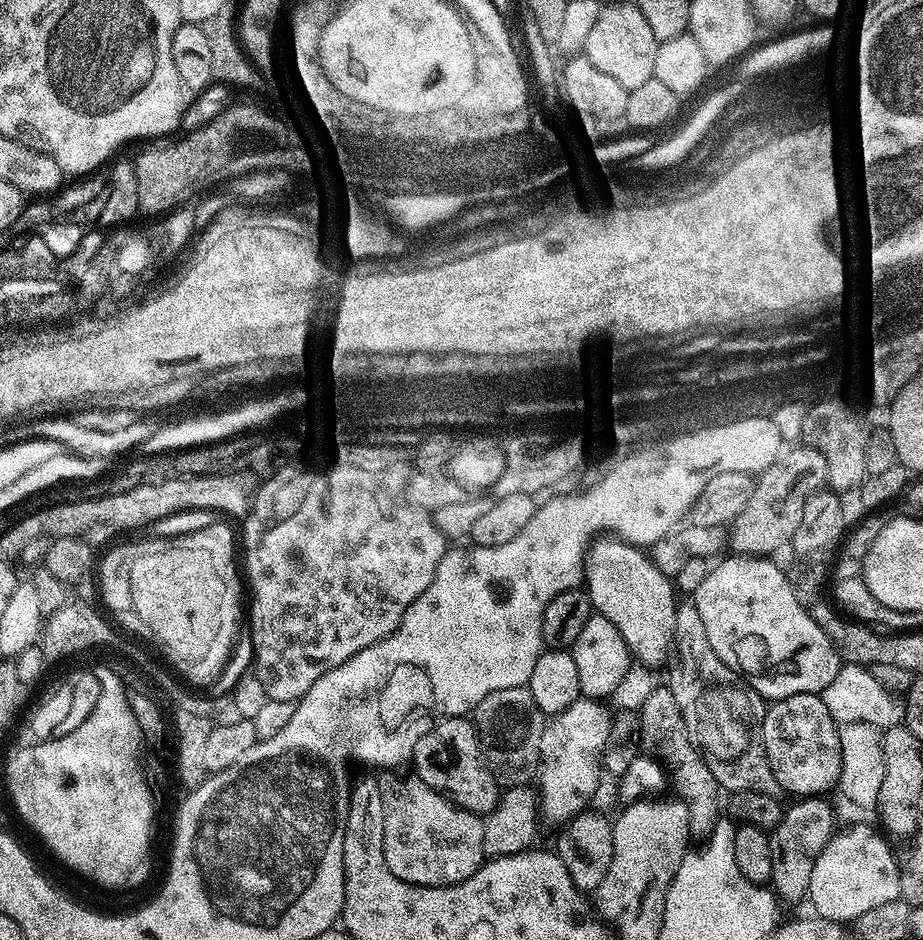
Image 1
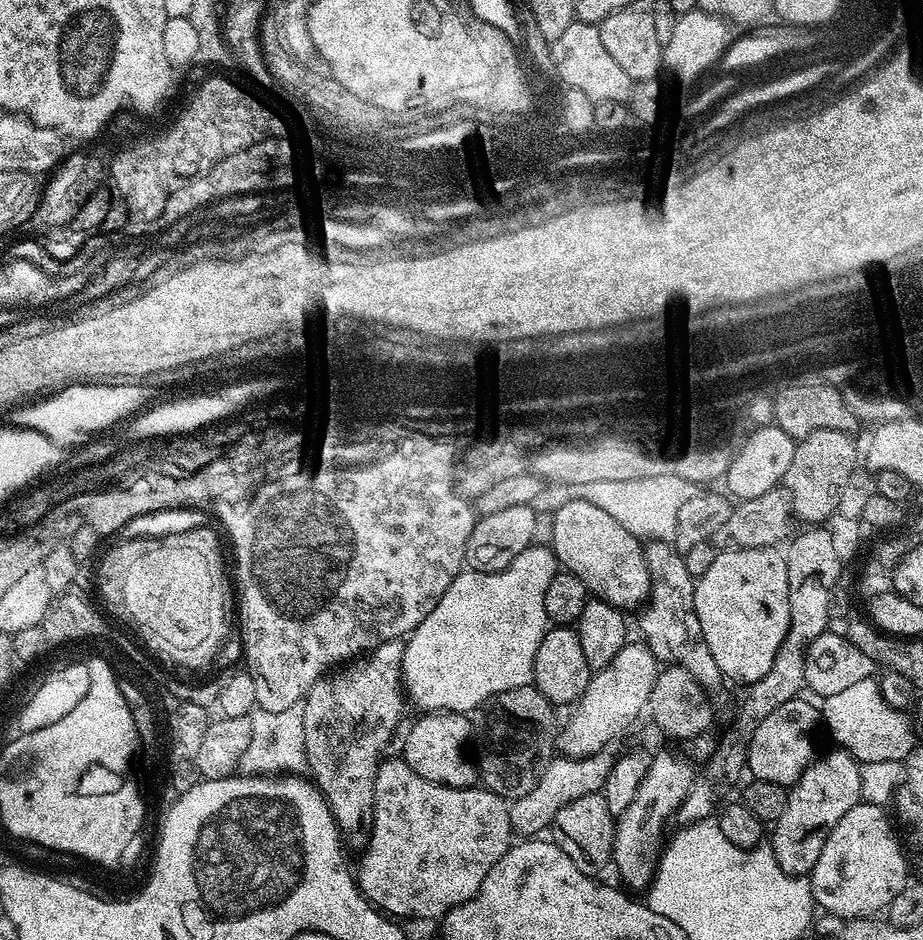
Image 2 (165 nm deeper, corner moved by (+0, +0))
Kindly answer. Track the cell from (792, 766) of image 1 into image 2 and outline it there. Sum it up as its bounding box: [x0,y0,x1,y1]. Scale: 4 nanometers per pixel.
[746,699,818,786]

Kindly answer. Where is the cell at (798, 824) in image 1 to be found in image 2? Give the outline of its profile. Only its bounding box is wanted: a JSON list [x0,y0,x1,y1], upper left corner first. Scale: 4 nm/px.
[770,751,861,877]

